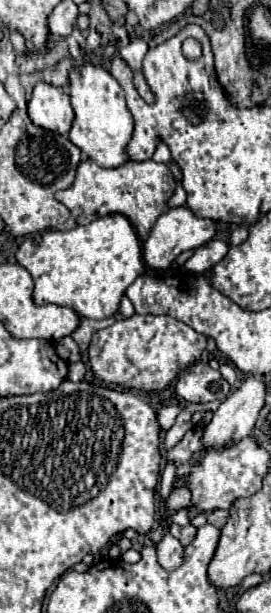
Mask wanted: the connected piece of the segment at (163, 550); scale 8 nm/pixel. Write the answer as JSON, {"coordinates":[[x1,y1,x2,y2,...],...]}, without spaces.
{"coordinates":[[164,533,162,541,156,545,156,551,158,551,158,561,164,569,176,569,182,563,182,553,184,551,174,551,172,533]]}

